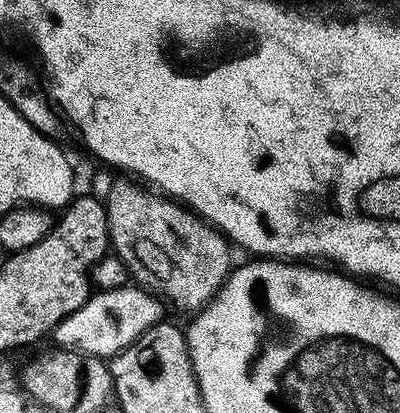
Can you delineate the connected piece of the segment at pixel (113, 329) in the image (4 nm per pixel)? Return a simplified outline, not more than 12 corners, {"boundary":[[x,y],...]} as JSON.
{"boundary":[[136,284],[89,295],[52,333],[59,349],[111,358],[164,319]]}

